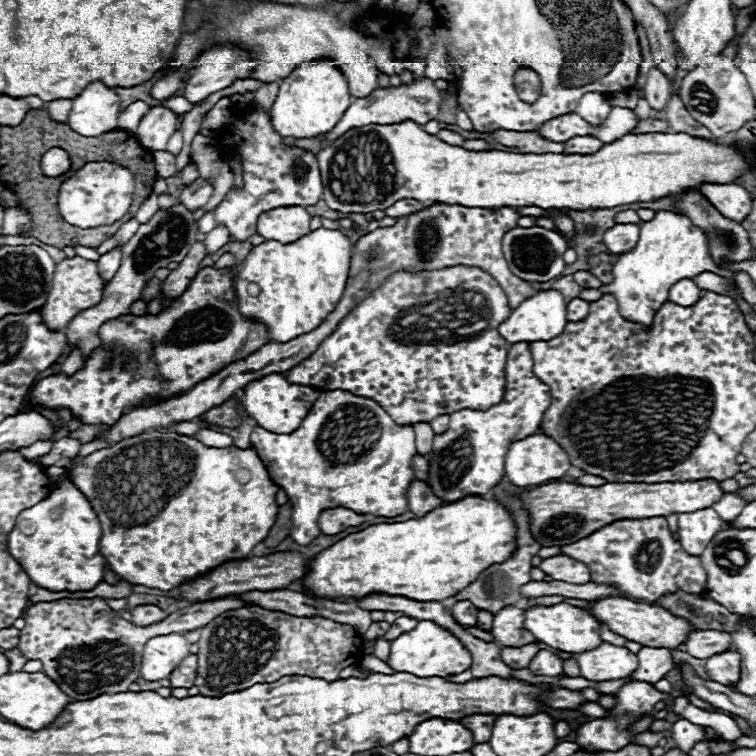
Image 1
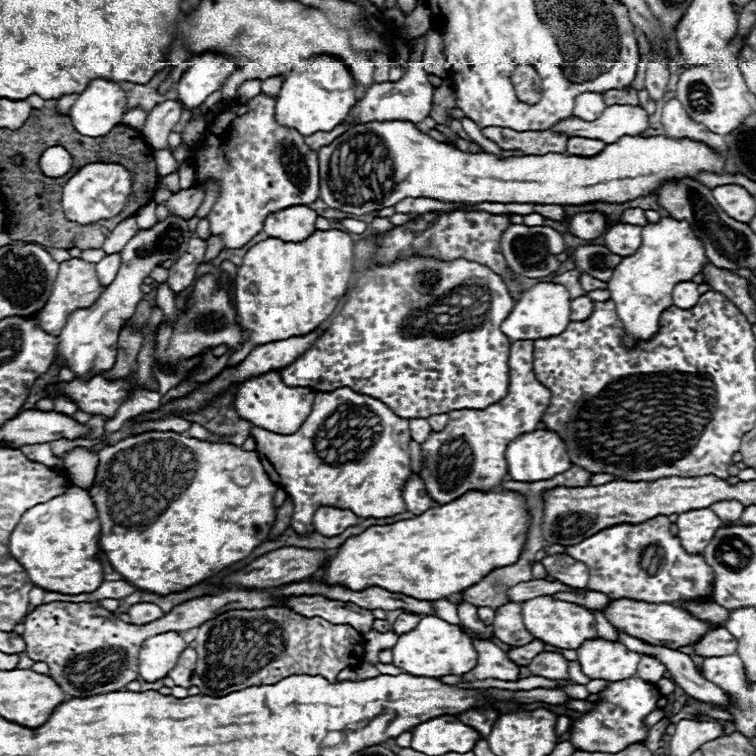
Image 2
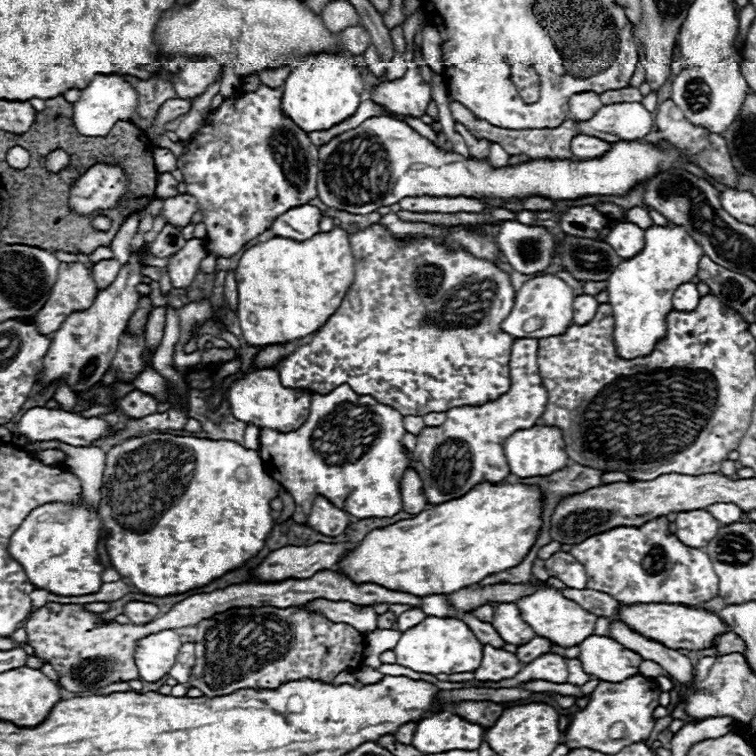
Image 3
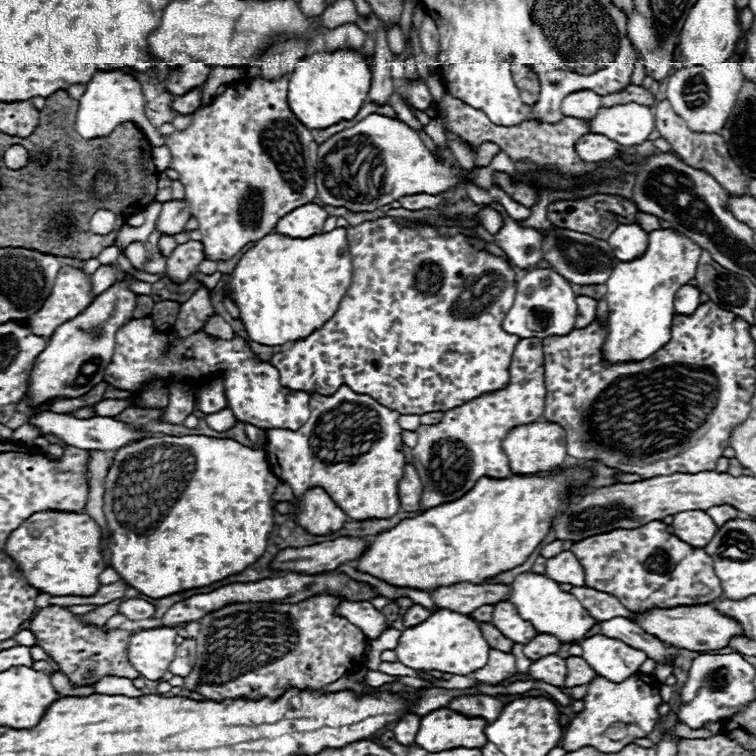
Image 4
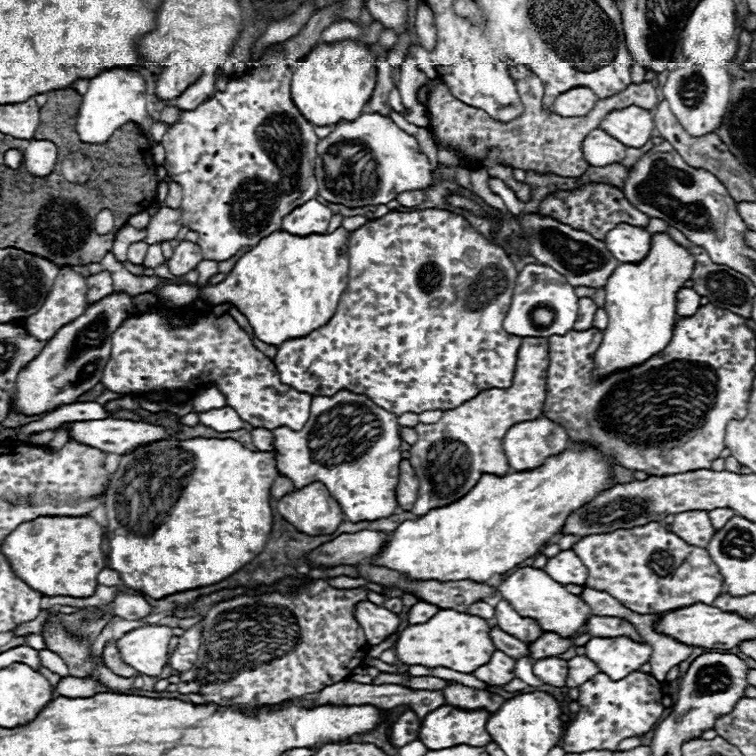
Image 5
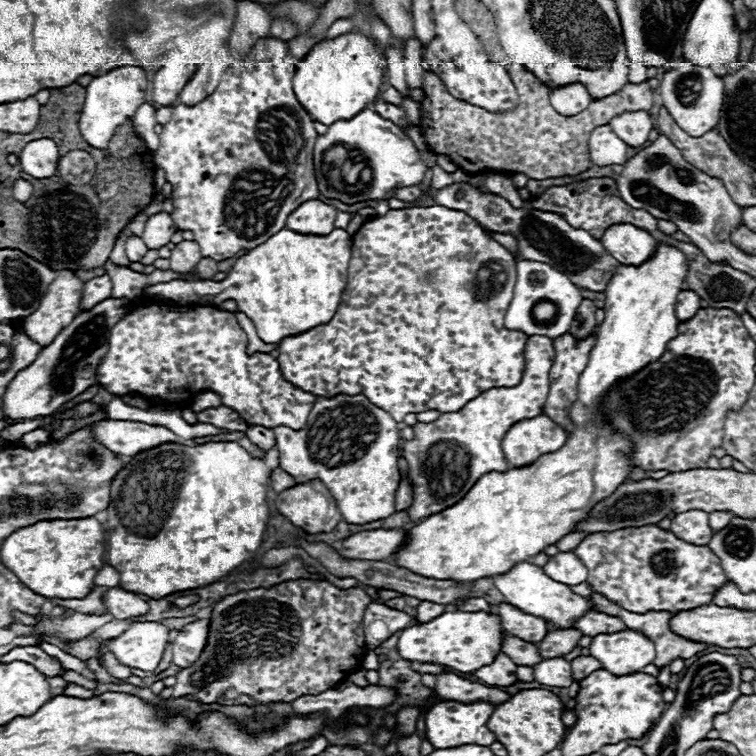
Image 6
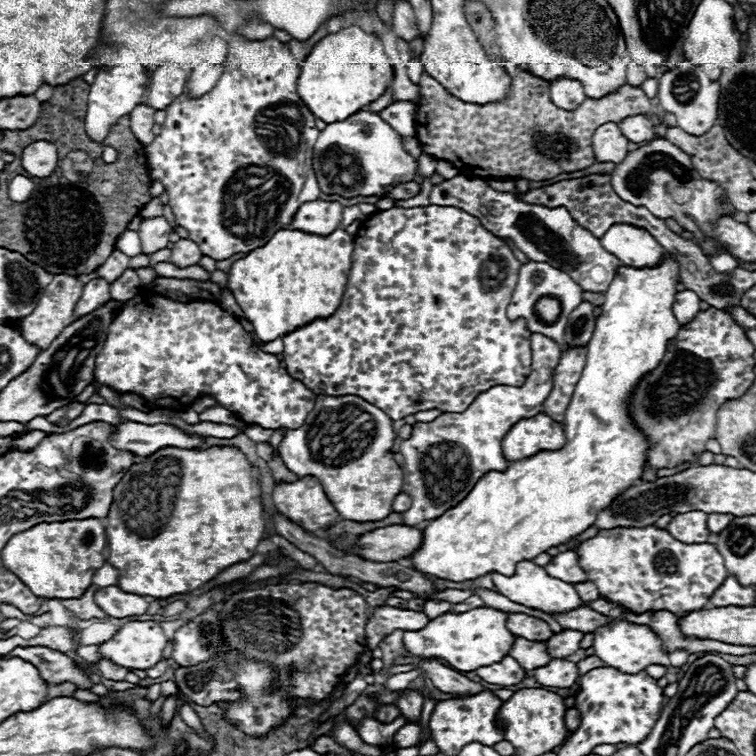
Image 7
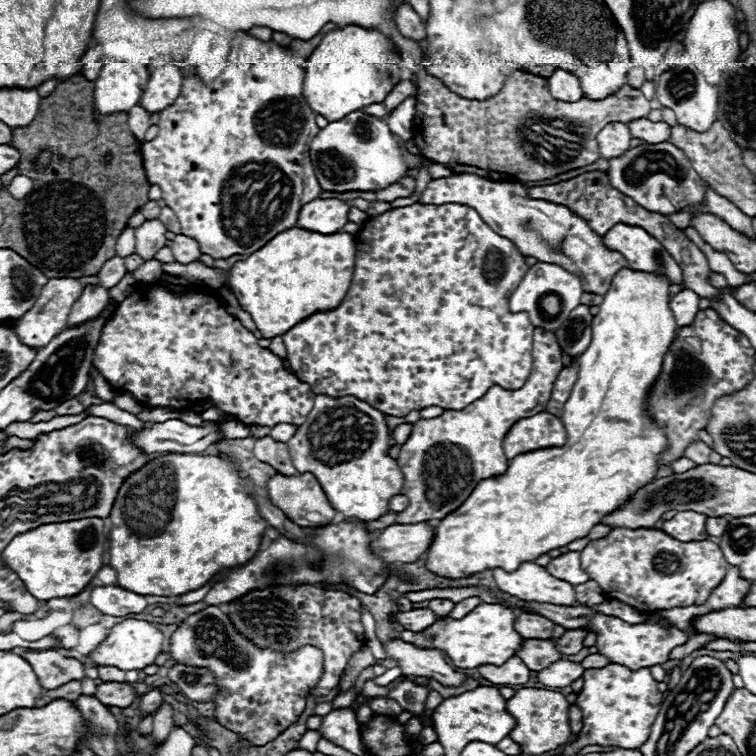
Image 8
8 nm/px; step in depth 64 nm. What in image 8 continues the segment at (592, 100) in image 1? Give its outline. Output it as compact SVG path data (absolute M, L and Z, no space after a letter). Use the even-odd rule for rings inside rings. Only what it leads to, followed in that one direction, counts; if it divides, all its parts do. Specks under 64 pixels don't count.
M556 70L548 78L548 88L556 100L574 102L574 100L580 100L584 96L580 90L580 82L570 72L564 72L564 70Z

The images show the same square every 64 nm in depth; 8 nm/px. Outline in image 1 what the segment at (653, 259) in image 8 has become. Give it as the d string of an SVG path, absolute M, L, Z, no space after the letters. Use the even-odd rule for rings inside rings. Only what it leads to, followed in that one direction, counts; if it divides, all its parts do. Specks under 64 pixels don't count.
M616 224L604 232L604 244L612 254L624 254L638 244L638 224Z

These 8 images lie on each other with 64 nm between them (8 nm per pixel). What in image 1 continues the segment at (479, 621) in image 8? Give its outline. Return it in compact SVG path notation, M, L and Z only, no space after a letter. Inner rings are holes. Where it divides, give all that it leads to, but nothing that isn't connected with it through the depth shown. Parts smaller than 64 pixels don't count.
M420 620L414 630L404 632L396 640L392 640L388 666L392 666L396 672L408 672L418 678L430 678L430 676L448 678L468 670L472 666L472 654L450 630L440 628L432 620Z

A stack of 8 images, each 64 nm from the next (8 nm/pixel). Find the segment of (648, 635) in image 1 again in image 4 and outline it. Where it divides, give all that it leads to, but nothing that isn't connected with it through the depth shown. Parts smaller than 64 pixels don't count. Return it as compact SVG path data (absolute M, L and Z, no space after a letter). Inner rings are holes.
M700 604L700 606L678 606L678 608L652 608L650 612L638 614L638 620L634 620L644 632L650 632L662 642L674 644L684 650L696 650L696 652L706 652L706 650L720 650L730 644L734 636L744 636L744 630L740 622L734 618L728 618L720 614L716 608L710 604Z

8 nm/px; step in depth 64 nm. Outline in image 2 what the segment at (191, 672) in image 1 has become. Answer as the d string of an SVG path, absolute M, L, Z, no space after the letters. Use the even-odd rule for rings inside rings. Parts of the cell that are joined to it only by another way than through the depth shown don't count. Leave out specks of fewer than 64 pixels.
M188 646L182 652L182 656L178 658L178 664L170 670L170 678L174 680L174 684L188 688L190 686L190 678L194 674L194 666L196 666L196 652L194 652L194 648Z

